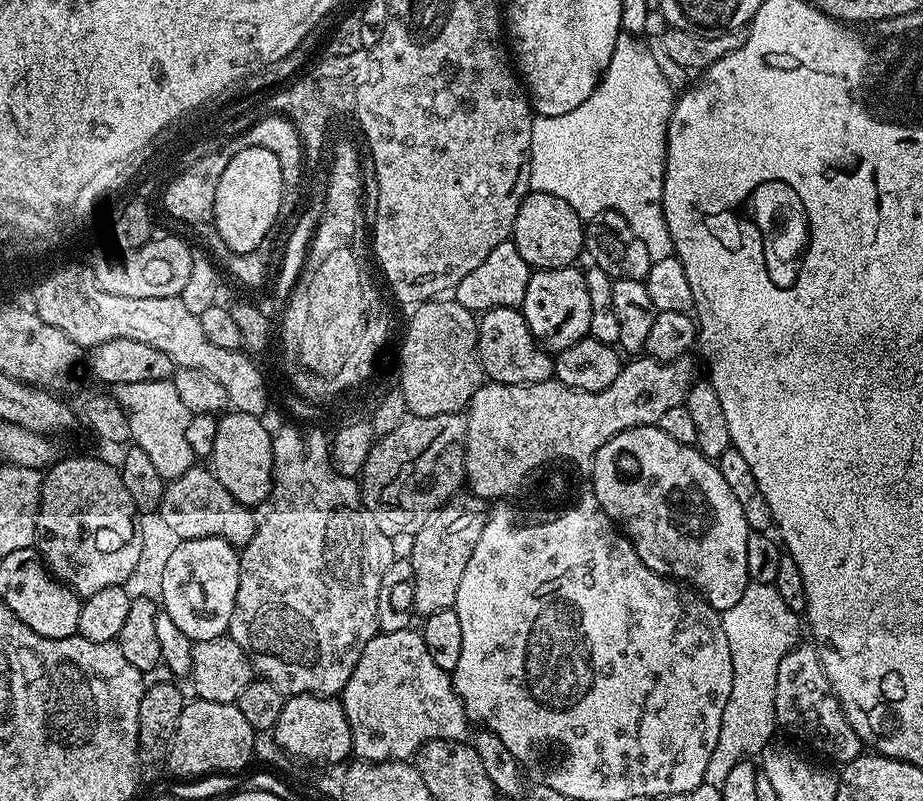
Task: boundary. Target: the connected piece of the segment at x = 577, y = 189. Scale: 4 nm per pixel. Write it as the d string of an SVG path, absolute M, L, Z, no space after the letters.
M622 34L618 38L618 42L614 46L614 54L610 58L610 62L606 66L604 75L600 78L600 85L590 94L590 98L586 98L586 102L582 102L582 106L574 106L574 110L570 110L566 114L558 114L557 116L537 115L532 121L532 157L530 158L530 182L529 189L534 192L545 192L546 194L554 194L554 198L562 198L562 202L566 202L585 222L595 221L603 212L617 212L621 216L623 223L634 232L642 240L646 246L647 253L650 254L652 261L670 258L674 255L672 251L672 239L670 238L670 230L666 226L666 218L664 217L664 207L662 206L662 190L664 189L664 159L666 158L666 150L668 149L668 120L672 116L672 106L674 103L674 92L672 96L672 84L664 77L664 72L660 69L661 61L658 59L657 53L647 48L640 40L635 40L635 35Z

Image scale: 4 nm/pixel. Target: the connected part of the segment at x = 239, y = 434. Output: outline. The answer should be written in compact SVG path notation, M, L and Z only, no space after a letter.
M228 410L219 417L214 434L214 450L210 457L212 475L234 494L240 504L263 504L272 489L272 438L265 421L259 416Z

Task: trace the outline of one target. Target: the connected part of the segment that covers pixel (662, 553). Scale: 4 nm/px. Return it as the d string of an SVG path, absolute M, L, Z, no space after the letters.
M647 424L631 428L606 442L590 461L592 480L590 487L598 498L602 510L612 523L628 537L638 558L659 576L675 578L703 596L715 612L723 614L742 598L742 590L749 584L746 570L746 542L750 529L738 498L726 486L719 467L707 460L691 444L674 442L659 426Z

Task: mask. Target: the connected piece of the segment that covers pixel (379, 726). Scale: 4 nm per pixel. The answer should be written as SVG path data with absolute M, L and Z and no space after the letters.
M411 627L397 632L380 632L362 650L362 658L358 658L358 666L354 666L354 674L350 674L350 682L346 682L342 693L344 713L352 735L352 756L361 760L406 760L411 761L416 751L427 740L463 741L470 727L468 713L464 711L464 703L452 685L449 673L442 671L434 658L430 658L430 650L426 650L426 642L419 631L412 632Z

